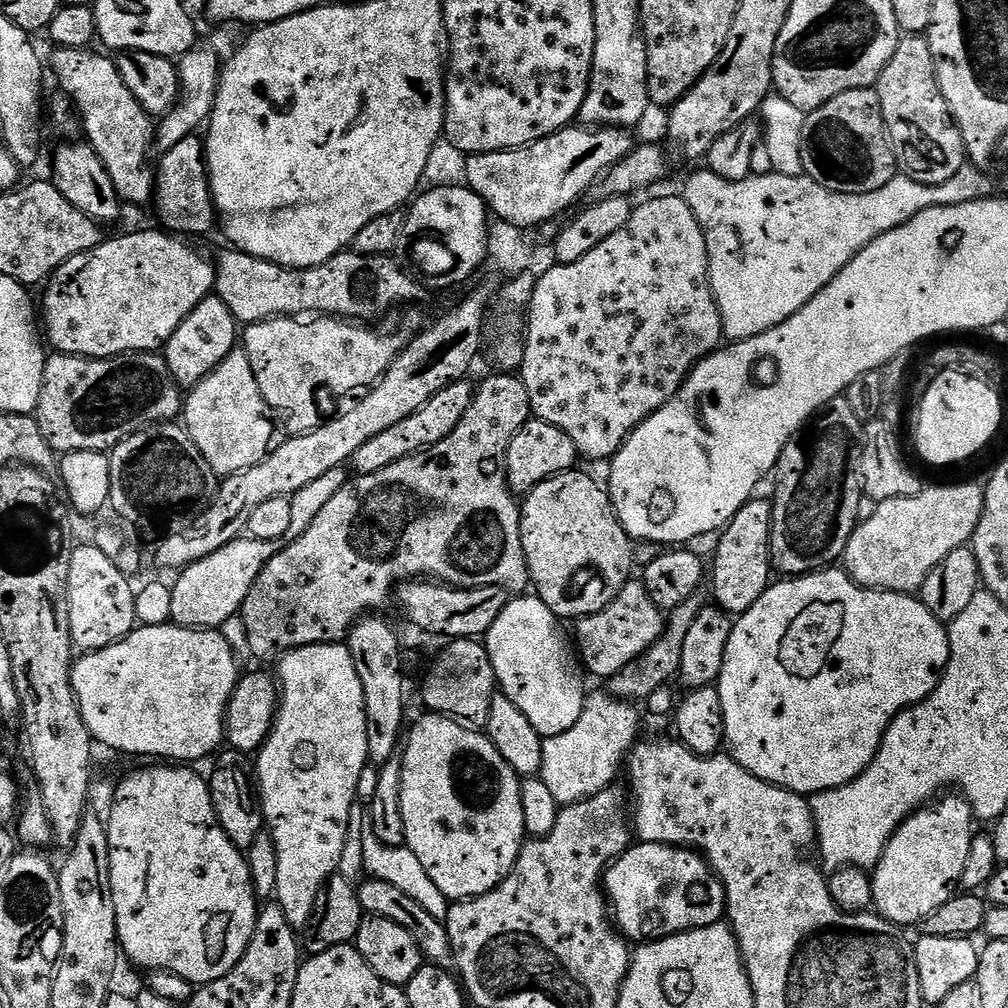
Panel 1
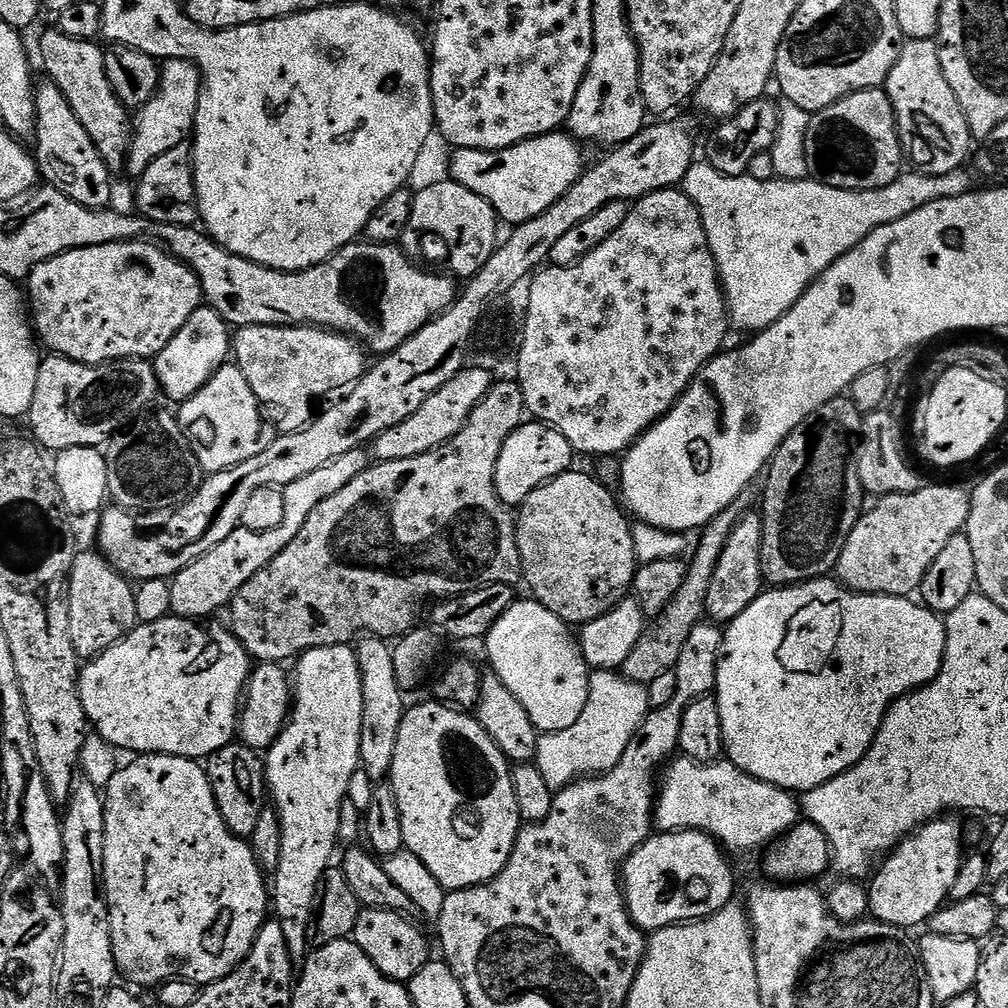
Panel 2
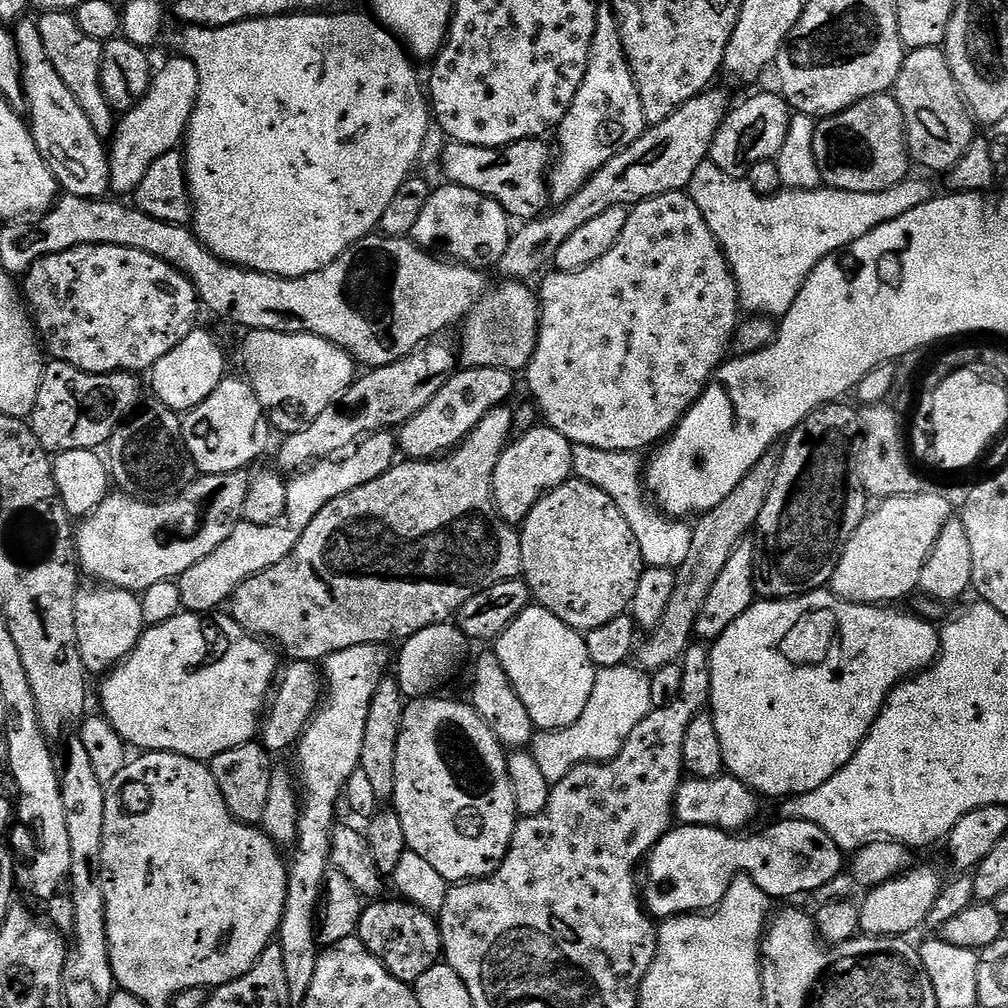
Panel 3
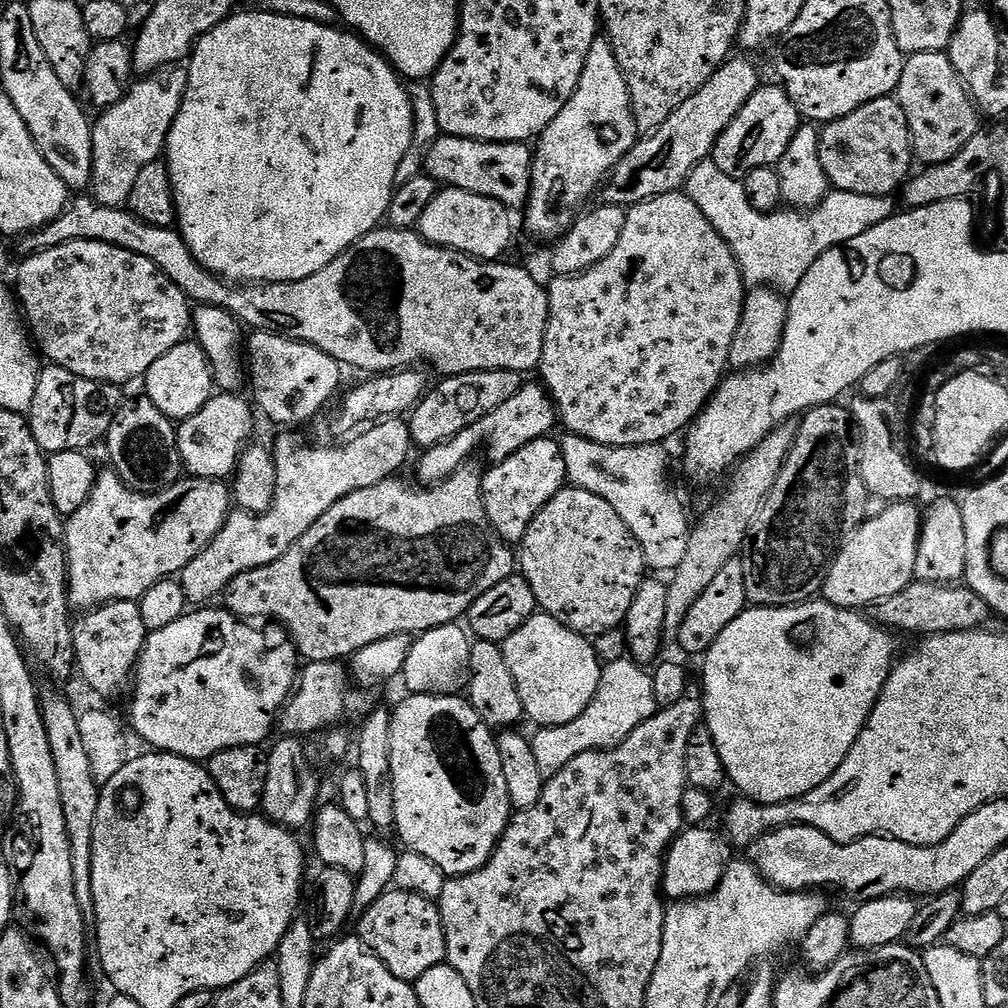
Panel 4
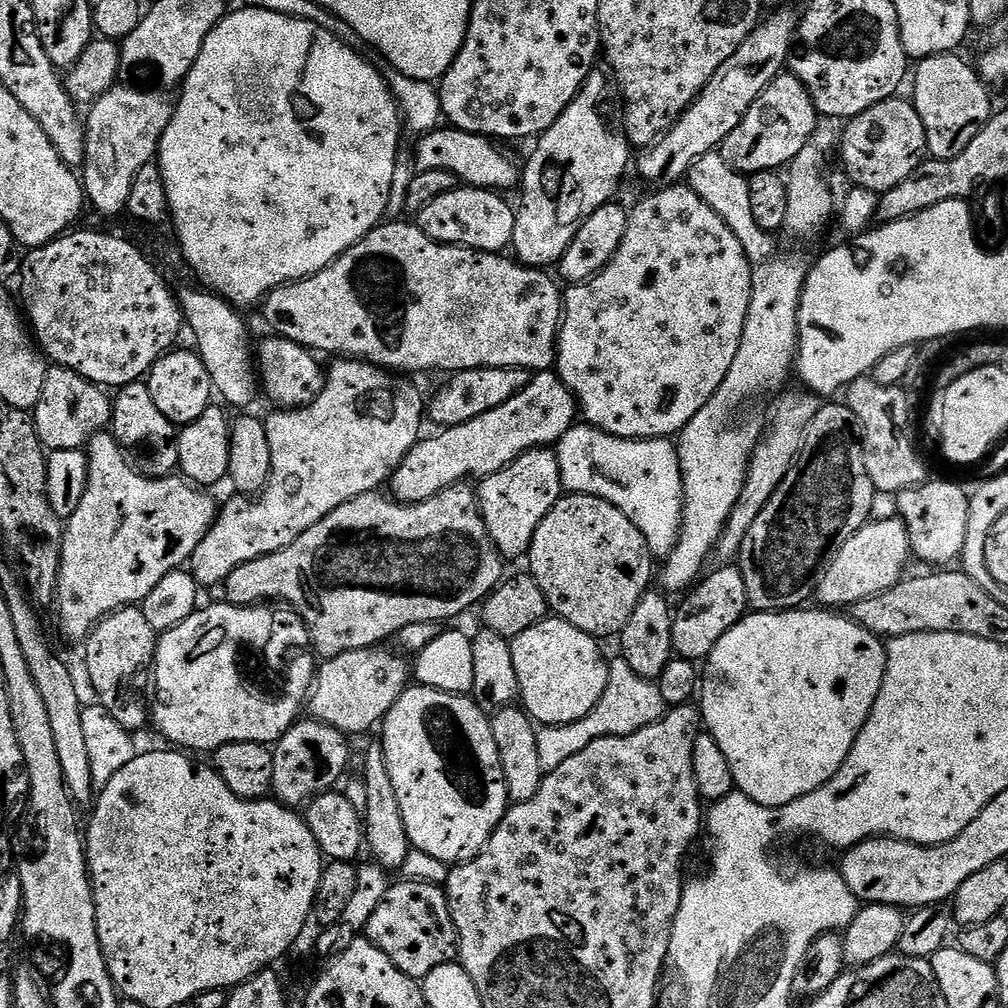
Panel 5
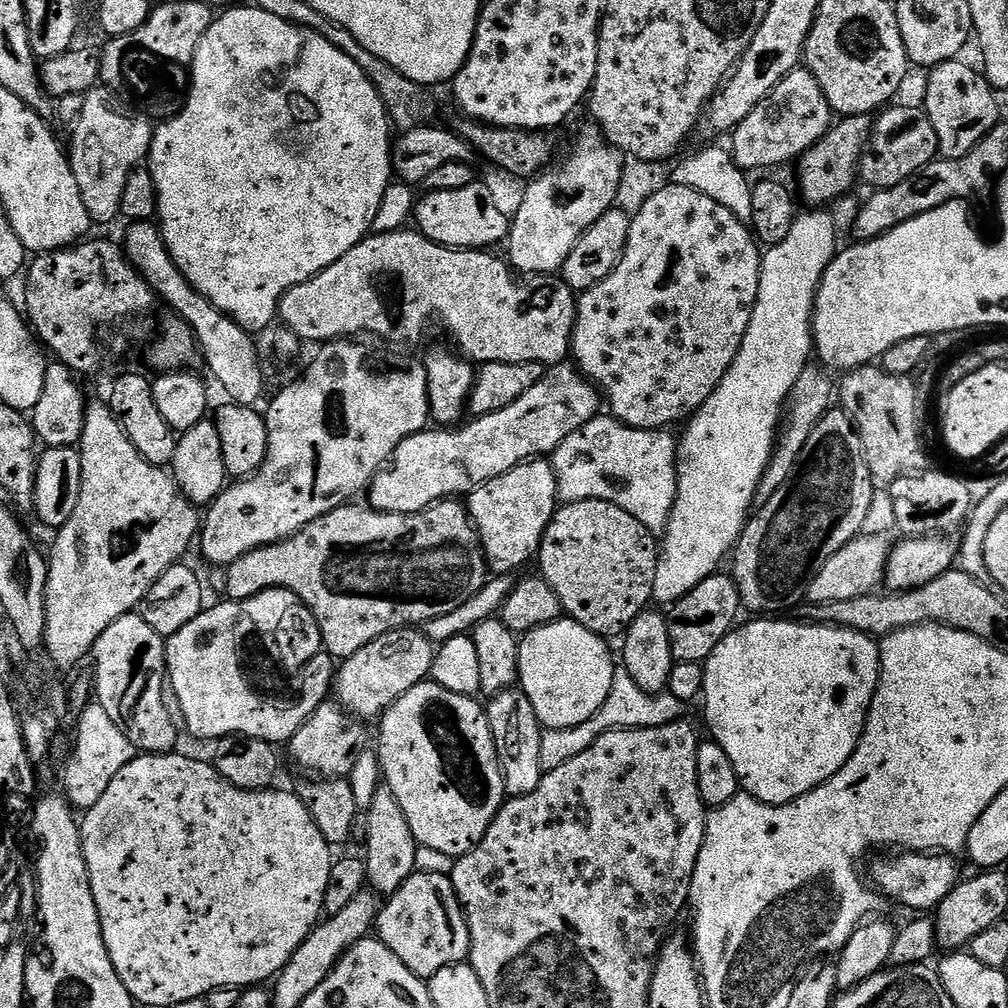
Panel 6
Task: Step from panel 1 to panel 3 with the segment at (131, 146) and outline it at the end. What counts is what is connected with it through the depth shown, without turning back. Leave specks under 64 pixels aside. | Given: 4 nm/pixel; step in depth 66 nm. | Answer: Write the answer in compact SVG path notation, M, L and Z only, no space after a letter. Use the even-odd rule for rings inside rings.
M45 12L39 17L42 46L46 46L46 58L58 70L62 82L70 89L70 94L78 98L78 106L86 110L86 118L90 118L90 126L102 138L111 137L118 123L117 113L108 105L106 94L102 90L102 58L104 57L104 44L94 38L86 38L82 30L78 30L78 22L72 12Z

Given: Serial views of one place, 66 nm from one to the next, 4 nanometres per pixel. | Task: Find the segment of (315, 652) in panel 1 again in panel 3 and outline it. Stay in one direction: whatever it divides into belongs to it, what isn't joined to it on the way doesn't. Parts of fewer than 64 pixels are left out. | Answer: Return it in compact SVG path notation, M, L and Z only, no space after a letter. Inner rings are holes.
M363 644L350 646L350 650L338 650L330 654L322 662L322 684L326 691L322 696L322 703L317 707L316 715L308 722L308 727L294 745L296 752L295 775L298 777L298 788L302 793L302 807L298 834L292 860L288 864L288 889L286 890L286 906L282 914L282 922L278 933L278 943L282 950L282 966L286 970L288 983L287 999L303 1005L306 994L310 990L310 982L314 982L314 970L318 967L318 958L322 951L321 945L316 943L316 926L318 923L318 909L320 906L320 886L324 876L328 873L332 855L332 829L337 823L335 804L337 798L347 786L347 780L360 767L362 754L362 738L366 735L366 714L370 714L370 702L378 690L378 686L386 679L390 668L389 649L382 644Z

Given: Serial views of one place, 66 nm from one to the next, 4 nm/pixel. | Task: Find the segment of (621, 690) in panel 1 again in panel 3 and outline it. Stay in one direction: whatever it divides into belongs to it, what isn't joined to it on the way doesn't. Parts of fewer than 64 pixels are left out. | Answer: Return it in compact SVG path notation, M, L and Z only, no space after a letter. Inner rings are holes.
M775 455L763 456L745 474L742 482L734 486L734 490L727 498L722 498L718 506L703 513L692 524L690 551L688 551L686 562L682 562L682 566L675 569L674 595L670 598L670 603L666 605L666 614L662 614L662 622L658 622L656 629L644 638L648 640L639 641L634 652L635 663L645 672L651 674L657 672L662 666L677 663L683 657L689 644L693 643L698 610L702 610L702 602L706 602L706 597L710 595L714 582L718 582L718 574L722 574L727 560L730 559L730 554L734 554L741 540L755 529L758 514L762 514L762 506L766 506L772 479L776 477L777 463Z

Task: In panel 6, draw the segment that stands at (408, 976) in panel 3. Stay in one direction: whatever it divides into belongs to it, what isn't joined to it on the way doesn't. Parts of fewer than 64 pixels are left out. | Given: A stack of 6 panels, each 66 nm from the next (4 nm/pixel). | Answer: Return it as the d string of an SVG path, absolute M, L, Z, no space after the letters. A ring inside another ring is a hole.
M415 871L410 878L402 882L402 886L398 886L396 892L391 893L385 900L388 901L385 904L383 901L376 918L375 935L396 955L398 962L402 962L402 966L409 968L420 980L427 982L434 974L438 974L438 970L446 970L446 966L463 964L468 960L470 950L468 919L464 916L464 907L456 897L451 876Z

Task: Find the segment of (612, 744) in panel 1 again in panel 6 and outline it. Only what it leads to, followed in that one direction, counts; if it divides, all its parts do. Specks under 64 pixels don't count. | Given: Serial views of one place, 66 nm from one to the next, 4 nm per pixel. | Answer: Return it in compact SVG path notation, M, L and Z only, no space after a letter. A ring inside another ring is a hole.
M622 666L617 667L614 682L610 686L610 694L606 698L606 702L602 702L598 714L594 714L594 718L586 718L586 722L582 722L582 726L549 728L541 731L540 745L538 746L538 762L541 773L558 770L558 766L570 762L570 758L582 754L582 750L587 750L589 746L594 746L594 742L598 738L602 738L602 734L612 732L616 728L666 726L681 719L684 708L686 708L685 703L666 690L655 694L638 690L638 682L634 682L634 678L630 678L628 671Z

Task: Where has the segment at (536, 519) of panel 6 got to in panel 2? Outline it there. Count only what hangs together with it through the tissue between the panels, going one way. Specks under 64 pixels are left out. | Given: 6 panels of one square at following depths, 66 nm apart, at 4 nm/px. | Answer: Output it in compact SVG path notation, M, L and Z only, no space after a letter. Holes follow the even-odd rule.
M525 422L506 438L502 454L498 454L498 466L494 472L494 484L498 498L507 504L509 509L519 509L521 504L534 494L546 482L562 475L573 467L574 453L570 442L557 428L539 422Z

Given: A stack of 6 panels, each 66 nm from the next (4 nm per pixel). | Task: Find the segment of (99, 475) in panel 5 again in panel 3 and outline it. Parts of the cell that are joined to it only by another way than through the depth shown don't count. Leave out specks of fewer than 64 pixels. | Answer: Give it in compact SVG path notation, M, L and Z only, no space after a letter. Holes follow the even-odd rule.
M247 471L213 476L200 474L179 496L159 502L113 491L90 515L83 517L75 529L76 559L81 573L85 577L93 576L101 585L137 594L142 594L158 582L176 580L190 570L194 562L202 562L206 554L214 554L214 550L218 550L218 546L230 538L237 524L244 520L249 479Z

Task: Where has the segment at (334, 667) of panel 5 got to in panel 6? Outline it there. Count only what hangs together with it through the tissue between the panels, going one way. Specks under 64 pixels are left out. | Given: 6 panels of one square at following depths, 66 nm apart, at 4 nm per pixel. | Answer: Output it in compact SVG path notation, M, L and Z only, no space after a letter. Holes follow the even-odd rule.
M412 626L406 628L396 628L393 632L382 634L374 642L370 642L366 646L362 646L362 650L358 650L358 654L354 654L350 657L350 659L343 661L343 663L339 665L338 671L335 673L334 676L335 699L338 701L340 707L343 708L345 712L351 714L353 717L364 718L360 716L373 716L373 718L379 718L384 715L384 711L386 711L386 709L391 706L394 701L396 701L398 698L402 698L402 694L406 694L414 686L423 684L429 679L432 670L432 662L436 657L436 649L437 645L430 643L430 641L427 640L426 637L424 637L423 631L417 630L415 627Z

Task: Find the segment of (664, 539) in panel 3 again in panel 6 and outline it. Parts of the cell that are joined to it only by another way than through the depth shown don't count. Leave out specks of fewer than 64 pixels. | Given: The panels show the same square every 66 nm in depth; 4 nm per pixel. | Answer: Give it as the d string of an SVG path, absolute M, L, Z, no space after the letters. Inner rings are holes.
M611 414L596 415L593 420L586 422L586 426L574 430L570 438L563 440L550 457L559 499L566 504L583 500L610 502L614 506L622 506L626 514L634 514L634 518L638 518L638 522L642 522L646 530L654 534L663 533L670 518L670 510L674 510L676 497L678 440L670 433L668 430L631 428Z

